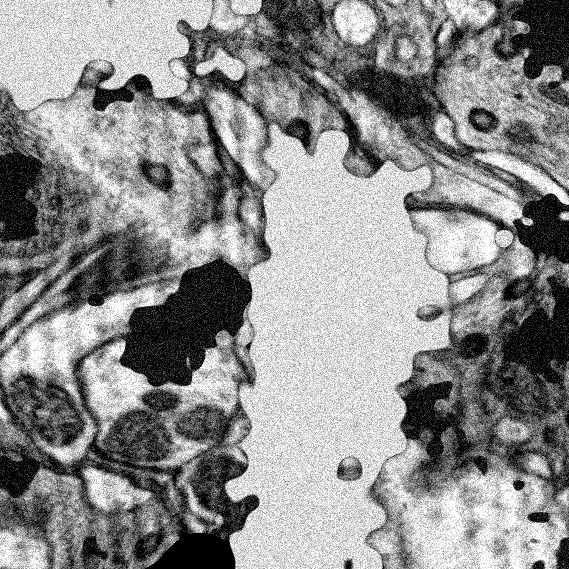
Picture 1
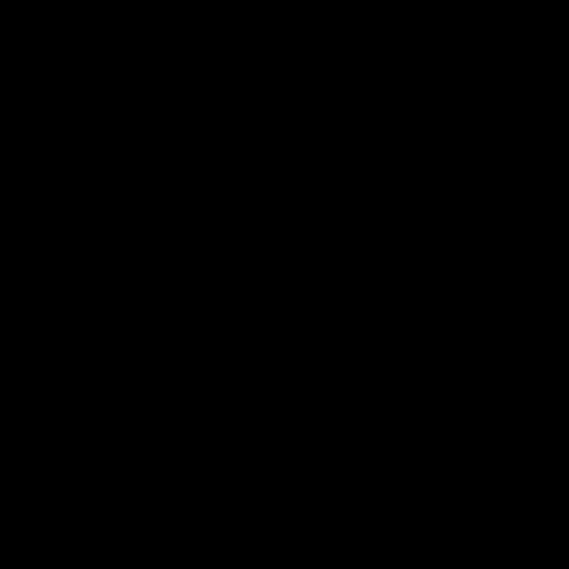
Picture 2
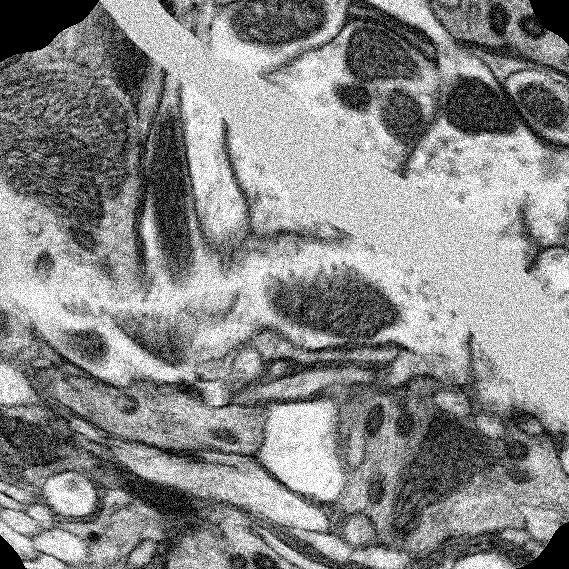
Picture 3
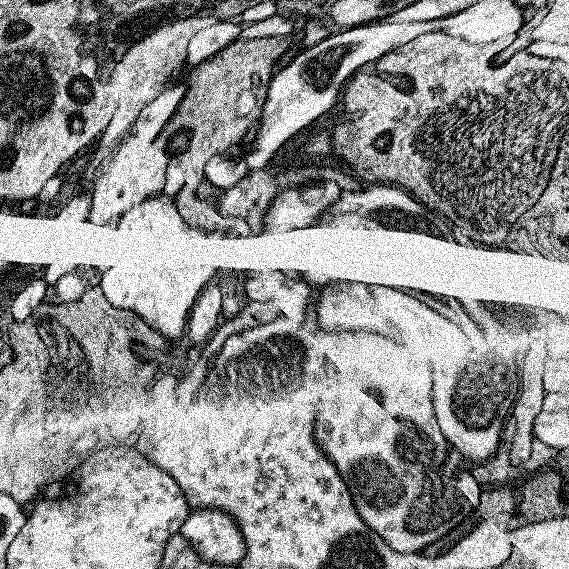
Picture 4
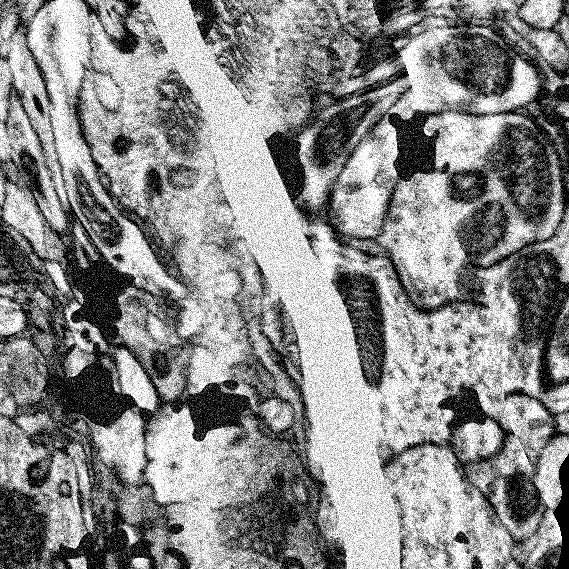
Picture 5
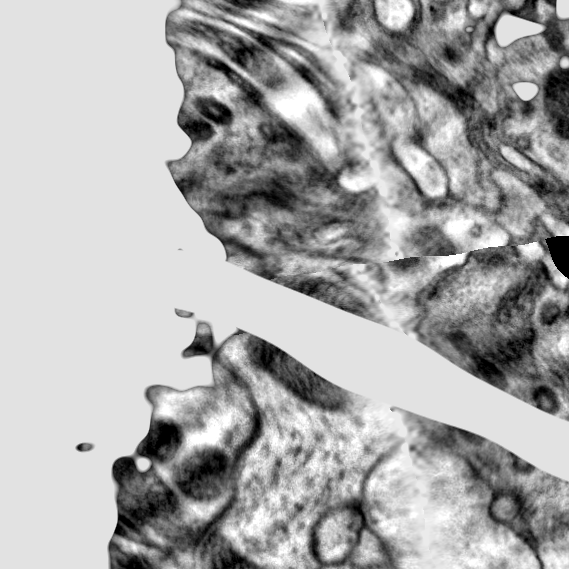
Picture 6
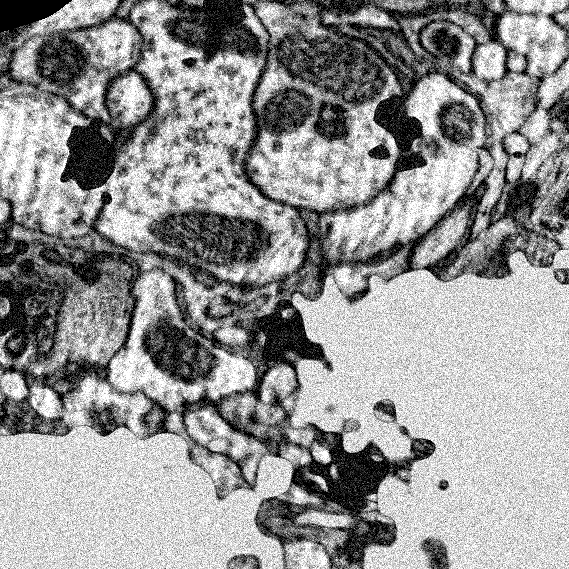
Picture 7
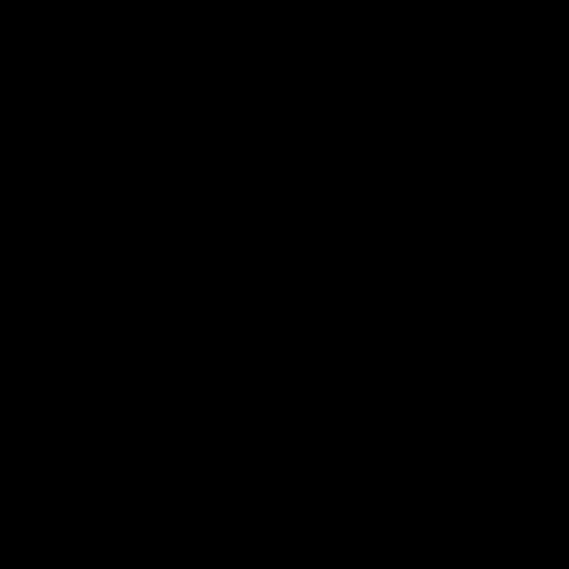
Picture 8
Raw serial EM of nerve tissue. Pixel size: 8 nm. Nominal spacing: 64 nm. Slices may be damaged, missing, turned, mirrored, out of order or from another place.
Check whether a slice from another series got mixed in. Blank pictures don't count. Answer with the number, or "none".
none

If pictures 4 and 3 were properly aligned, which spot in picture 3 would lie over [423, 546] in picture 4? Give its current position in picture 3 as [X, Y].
[427, 55]

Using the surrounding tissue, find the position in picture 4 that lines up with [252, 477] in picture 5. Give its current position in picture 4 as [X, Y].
[112, 377]

